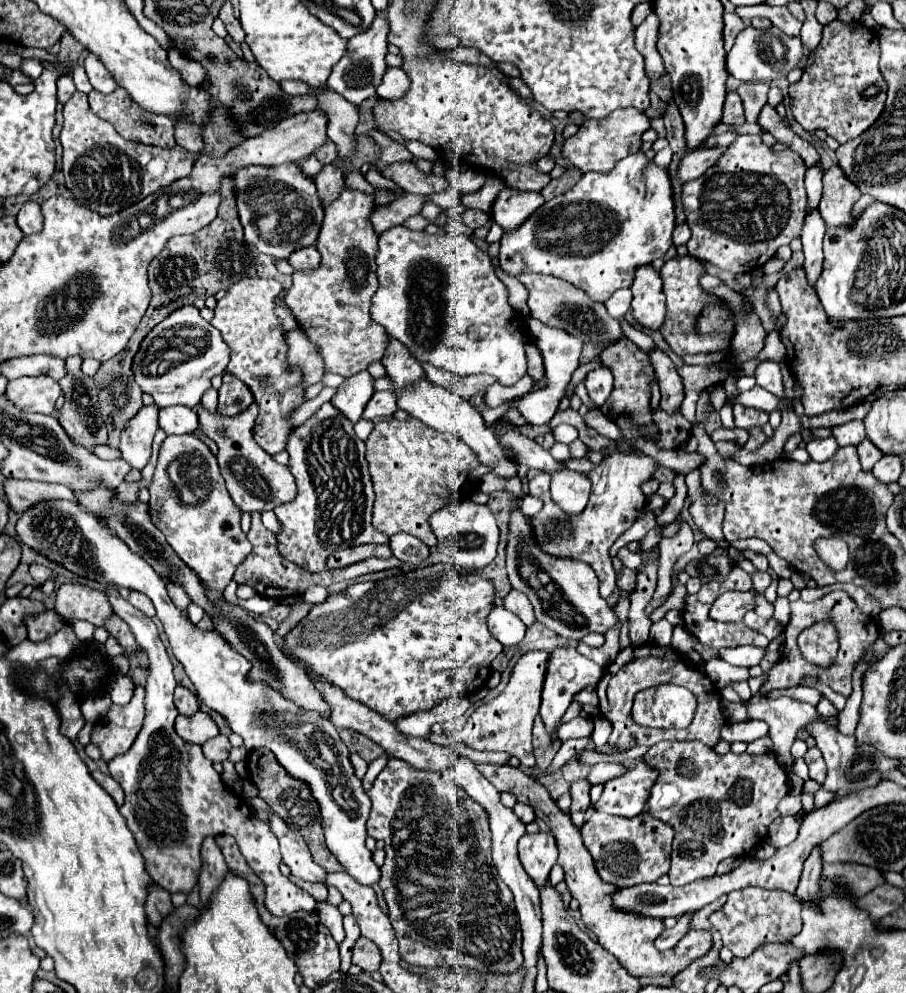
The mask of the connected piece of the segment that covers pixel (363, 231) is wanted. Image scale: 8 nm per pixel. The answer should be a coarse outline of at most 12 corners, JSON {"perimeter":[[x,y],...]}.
{"perimeter":[[373,197],[325,209],[285,303],[329,373],[379,361]]}

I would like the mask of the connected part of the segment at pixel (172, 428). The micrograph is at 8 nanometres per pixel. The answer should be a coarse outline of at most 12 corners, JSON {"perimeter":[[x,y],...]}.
{"perimeter":[[183,405],[159,409],[167,435],[193,433],[197,413]]}

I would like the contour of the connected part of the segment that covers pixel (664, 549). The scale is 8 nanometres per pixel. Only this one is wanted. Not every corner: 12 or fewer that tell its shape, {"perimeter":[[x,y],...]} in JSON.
{"perimeter":[[679,513],[675,537],[659,541],[657,589],[645,609],[651,615],[671,591],[673,565],[693,547],[693,531]]}

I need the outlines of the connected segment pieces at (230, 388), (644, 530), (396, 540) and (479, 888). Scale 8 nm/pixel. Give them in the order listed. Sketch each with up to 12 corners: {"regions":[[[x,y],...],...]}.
{"regions":[[[231,373],[219,387],[221,415],[237,415],[253,403],[251,391]],[[643,510],[633,526],[610,548],[615,557],[621,547],[641,540],[656,525],[656,516]],[[407,533],[389,537],[395,557],[403,563],[421,563],[429,547]],[[391,757],[367,831],[403,961],[513,973],[485,811]]]}

